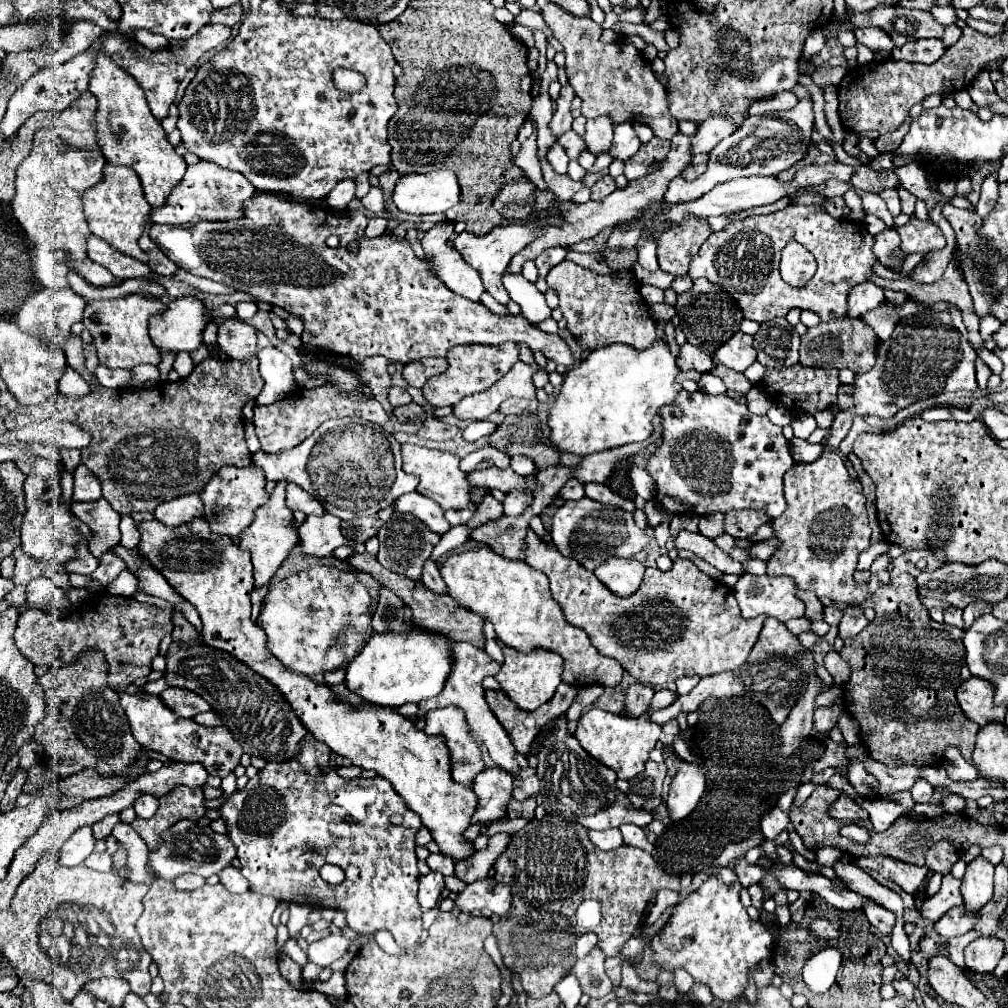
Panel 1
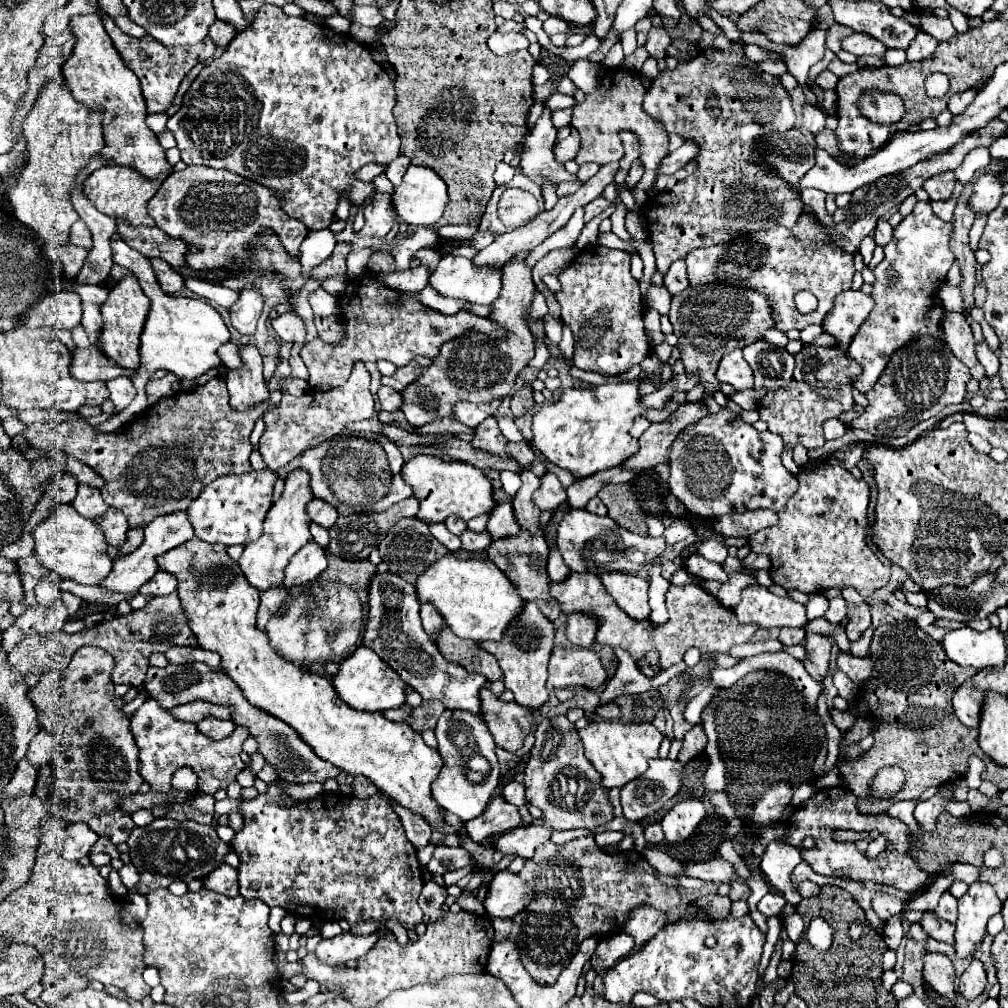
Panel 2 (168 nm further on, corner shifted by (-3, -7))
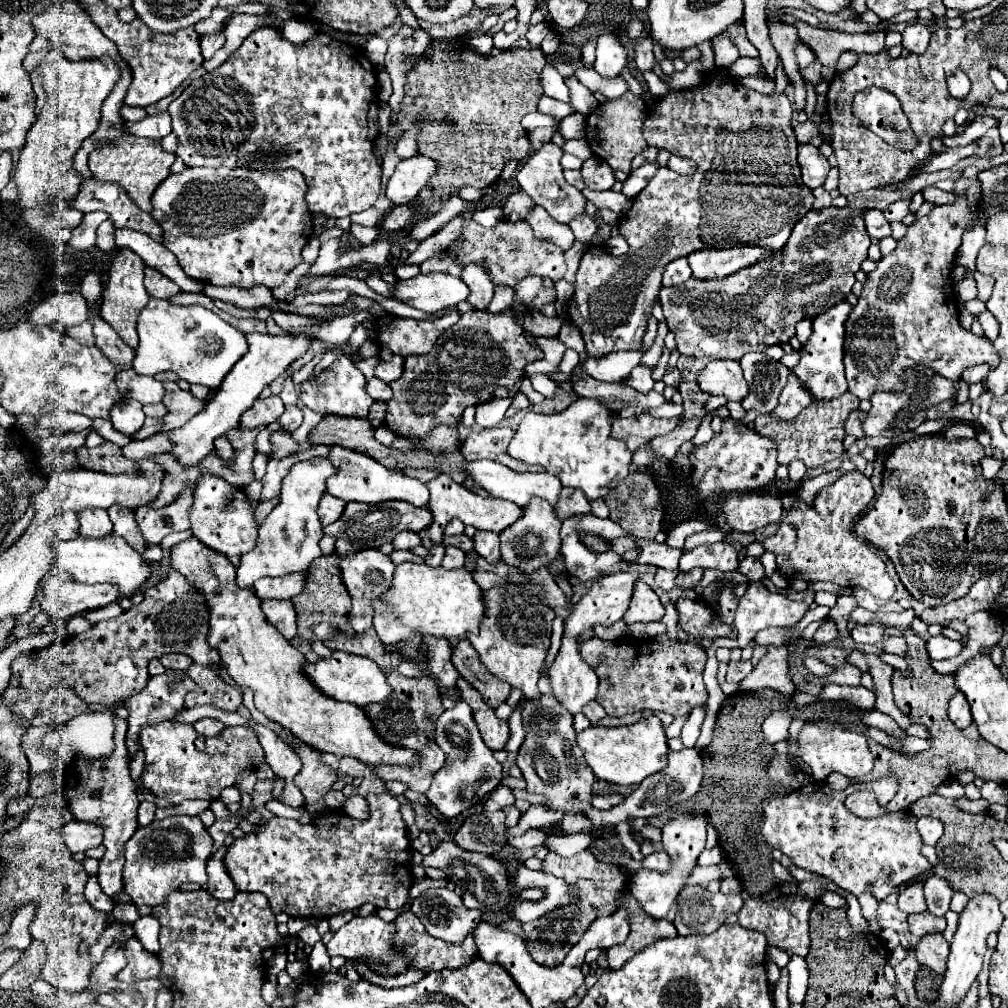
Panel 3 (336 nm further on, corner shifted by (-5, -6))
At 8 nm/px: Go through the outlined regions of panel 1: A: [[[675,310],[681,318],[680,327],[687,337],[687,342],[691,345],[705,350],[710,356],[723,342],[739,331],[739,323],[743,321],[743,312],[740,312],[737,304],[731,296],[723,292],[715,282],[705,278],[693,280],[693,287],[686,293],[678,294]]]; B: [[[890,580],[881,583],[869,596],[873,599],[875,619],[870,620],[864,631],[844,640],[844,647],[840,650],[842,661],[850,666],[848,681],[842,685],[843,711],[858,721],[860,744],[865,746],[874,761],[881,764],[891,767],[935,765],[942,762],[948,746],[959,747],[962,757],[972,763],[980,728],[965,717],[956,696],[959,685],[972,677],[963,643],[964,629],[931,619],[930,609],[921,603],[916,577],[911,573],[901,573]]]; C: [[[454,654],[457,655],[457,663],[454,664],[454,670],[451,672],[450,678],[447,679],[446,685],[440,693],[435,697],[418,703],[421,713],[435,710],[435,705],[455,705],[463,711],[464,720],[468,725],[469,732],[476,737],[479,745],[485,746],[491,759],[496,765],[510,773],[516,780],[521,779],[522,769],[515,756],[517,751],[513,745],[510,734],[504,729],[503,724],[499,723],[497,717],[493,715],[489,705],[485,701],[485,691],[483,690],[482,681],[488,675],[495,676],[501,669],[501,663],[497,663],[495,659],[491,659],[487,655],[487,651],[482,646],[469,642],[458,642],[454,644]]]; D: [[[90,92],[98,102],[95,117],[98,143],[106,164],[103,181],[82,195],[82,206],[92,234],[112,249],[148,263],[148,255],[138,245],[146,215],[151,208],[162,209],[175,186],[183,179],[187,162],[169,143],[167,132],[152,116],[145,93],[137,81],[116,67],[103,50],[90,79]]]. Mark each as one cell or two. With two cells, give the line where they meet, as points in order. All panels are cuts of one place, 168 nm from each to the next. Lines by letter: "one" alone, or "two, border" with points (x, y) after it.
A: one
B: one
C: one
D: two, border (106, 162), (129, 166), (139, 177), (143, 194), (151, 207)

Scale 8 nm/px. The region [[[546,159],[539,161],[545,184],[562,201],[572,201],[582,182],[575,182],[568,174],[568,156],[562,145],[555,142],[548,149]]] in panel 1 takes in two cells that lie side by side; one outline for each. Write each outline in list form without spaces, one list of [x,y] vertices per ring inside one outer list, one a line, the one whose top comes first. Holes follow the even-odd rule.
[[[555,142],[548,150],[546,159],[554,171],[559,174],[568,174],[568,156],[564,147]]]
[[[547,159],[539,161],[541,171],[543,171],[543,179],[545,184],[556,195],[556,198],[562,199],[562,201],[572,201],[575,193],[581,186],[582,182],[575,182],[569,174],[559,174],[554,171],[553,167]]]

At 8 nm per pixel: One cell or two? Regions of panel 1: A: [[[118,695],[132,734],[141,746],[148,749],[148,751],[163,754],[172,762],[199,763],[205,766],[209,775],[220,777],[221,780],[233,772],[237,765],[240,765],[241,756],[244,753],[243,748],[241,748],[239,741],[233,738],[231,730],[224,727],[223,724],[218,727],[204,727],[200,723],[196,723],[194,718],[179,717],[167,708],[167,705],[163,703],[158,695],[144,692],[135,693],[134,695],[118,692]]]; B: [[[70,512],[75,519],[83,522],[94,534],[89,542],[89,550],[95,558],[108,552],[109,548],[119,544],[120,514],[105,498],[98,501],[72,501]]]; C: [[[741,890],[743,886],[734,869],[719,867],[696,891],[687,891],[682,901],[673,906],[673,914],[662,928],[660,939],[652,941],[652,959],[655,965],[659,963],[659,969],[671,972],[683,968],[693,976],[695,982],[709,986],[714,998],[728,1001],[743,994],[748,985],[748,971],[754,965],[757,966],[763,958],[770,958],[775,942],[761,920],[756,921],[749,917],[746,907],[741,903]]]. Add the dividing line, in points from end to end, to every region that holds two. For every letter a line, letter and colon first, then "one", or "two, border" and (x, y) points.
A: one
B: one
C: one

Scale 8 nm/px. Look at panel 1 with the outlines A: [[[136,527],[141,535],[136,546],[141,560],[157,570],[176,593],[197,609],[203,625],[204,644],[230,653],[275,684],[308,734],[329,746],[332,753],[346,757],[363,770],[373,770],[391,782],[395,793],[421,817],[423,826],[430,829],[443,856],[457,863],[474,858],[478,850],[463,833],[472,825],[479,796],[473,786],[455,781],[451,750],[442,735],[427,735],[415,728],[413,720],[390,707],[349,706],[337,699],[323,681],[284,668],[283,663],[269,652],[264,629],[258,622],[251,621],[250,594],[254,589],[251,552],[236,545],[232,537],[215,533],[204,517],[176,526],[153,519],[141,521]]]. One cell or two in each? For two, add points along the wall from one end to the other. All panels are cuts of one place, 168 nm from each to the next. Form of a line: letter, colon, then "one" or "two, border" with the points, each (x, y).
A: one

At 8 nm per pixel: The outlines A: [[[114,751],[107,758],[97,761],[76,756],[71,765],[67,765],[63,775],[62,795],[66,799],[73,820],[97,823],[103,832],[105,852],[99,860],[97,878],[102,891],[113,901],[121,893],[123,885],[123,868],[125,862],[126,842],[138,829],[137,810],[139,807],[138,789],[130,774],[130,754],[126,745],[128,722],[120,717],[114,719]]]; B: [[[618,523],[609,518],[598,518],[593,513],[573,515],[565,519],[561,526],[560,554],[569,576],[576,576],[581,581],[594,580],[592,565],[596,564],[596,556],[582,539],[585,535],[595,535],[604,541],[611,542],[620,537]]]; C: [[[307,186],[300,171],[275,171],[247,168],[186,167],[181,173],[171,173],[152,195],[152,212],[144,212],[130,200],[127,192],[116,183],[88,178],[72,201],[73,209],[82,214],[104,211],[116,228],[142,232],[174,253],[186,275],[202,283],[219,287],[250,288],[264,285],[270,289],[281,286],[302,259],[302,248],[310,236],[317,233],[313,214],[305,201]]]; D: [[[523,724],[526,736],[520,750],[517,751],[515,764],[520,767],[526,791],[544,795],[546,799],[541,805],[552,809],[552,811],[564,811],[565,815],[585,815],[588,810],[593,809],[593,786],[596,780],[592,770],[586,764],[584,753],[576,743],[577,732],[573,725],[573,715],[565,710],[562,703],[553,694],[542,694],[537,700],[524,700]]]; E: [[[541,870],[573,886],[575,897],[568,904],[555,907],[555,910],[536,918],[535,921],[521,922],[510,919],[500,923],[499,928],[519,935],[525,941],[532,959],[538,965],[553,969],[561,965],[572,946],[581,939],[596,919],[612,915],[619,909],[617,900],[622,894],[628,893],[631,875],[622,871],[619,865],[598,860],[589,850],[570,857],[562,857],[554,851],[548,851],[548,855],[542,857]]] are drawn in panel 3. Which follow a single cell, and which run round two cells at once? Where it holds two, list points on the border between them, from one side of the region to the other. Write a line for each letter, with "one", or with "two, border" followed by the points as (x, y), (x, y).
A: one
B: one
C: two, border (151, 212), (151, 216), (161, 229), (163, 243)
D: one
E: one

